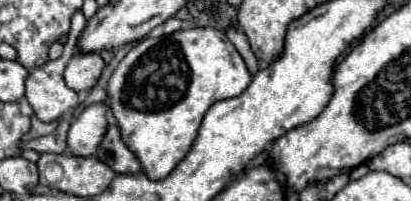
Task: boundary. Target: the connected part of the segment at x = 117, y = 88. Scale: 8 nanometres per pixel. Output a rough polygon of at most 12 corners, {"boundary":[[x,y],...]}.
{"boundary":[[225,32],[141,40],[107,94],[151,180],[251,74]]}

